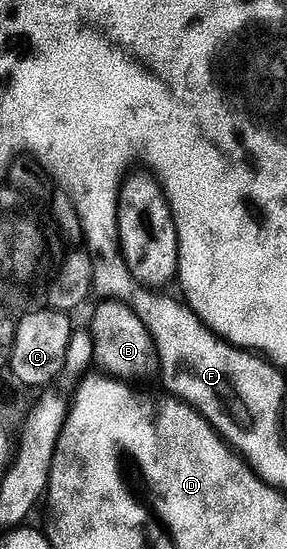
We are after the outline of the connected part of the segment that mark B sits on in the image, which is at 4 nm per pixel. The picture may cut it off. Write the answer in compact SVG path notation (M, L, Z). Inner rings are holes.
M102 301L93 314L93 360L102 375L124 384L141 384L156 379L161 373L159 352L151 332L139 320L139 316L125 303Z

